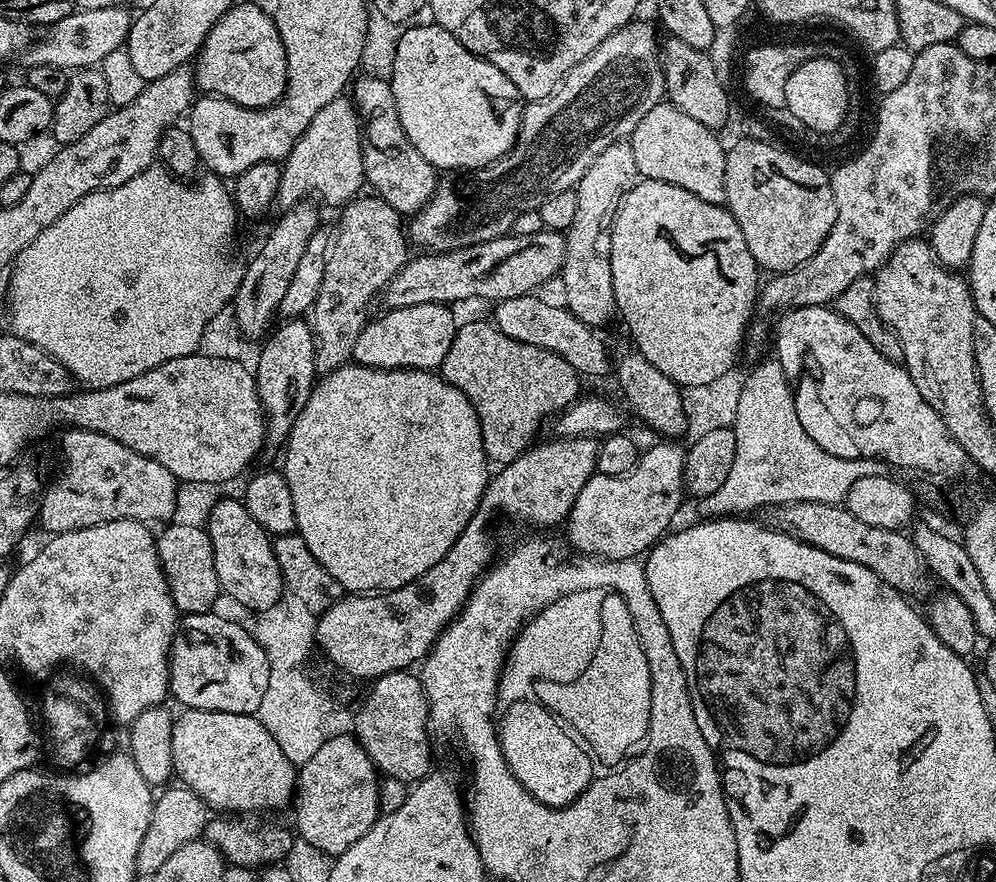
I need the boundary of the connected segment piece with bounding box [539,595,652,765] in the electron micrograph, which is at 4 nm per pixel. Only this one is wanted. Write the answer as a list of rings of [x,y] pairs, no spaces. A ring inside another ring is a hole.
[[[620,595],[616,598],[606,598],[606,602],[598,610],[598,619],[601,624],[600,642],[587,673],[583,674],[583,680],[574,683],[571,687],[541,684],[539,692],[545,701],[566,706],[572,723],[584,732],[584,736],[591,741],[596,753],[599,753],[604,760],[613,761],[619,765],[626,752],[639,740],[641,743],[650,730],[646,720],[651,719],[652,716],[652,670],[646,662],[645,651],[642,650],[641,640],[638,638],[629,607]]]

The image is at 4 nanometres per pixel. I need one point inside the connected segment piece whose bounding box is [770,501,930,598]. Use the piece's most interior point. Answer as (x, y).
(888, 552)

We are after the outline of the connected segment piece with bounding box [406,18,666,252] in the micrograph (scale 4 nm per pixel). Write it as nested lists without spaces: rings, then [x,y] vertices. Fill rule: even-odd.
[[[637,18],[624,28],[619,28],[610,38],[606,38],[578,66],[574,66],[564,76],[564,82],[544,100],[534,100],[524,105],[520,119],[520,129],[514,146],[502,158],[484,168],[475,169],[465,180],[457,184],[441,179],[432,197],[421,212],[411,217],[406,232],[417,249],[430,252],[449,252],[465,248],[478,242],[493,240],[512,232],[514,218],[523,212],[535,212],[550,194],[575,189],[576,184],[586,174],[590,162],[619,140],[628,140],[632,131],[650,114],[654,105],[665,99],[664,66],[662,63],[662,44],[656,41],[658,28],[655,23],[643,24]]]

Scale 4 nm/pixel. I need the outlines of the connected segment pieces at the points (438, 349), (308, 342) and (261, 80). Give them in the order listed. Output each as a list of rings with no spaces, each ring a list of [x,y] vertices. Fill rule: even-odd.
[[[423,304],[422,306],[406,306],[405,308],[389,308],[381,311],[381,316],[369,319],[364,325],[362,334],[358,334],[358,342],[354,342],[352,360],[364,364],[368,368],[423,368],[439,369],[446,358],[446,350],[450,350],[450,342],[454,342],[454,334],[458,327],[458,319],[451,307],[446,304]]]
[[[288,318],[280,323],[271,329],[270,335],[259,345],[260,357],[256,360],[256,368],[254,364],[256,389],[266,421],[264,442],[267,451],[277,451],[276,453],[287,445],[290,430],[306,406],[318,379],[316,339],[312,337],[309,321],[304,318]]]
[[[233,3],[228,12],[218,18],[194,60],[194,84],[201,93],[221,96],[247,108],[265,108],[275,104],[284,95],[287,81],[286,50],[276,29],[276,21],[256,4]]]

